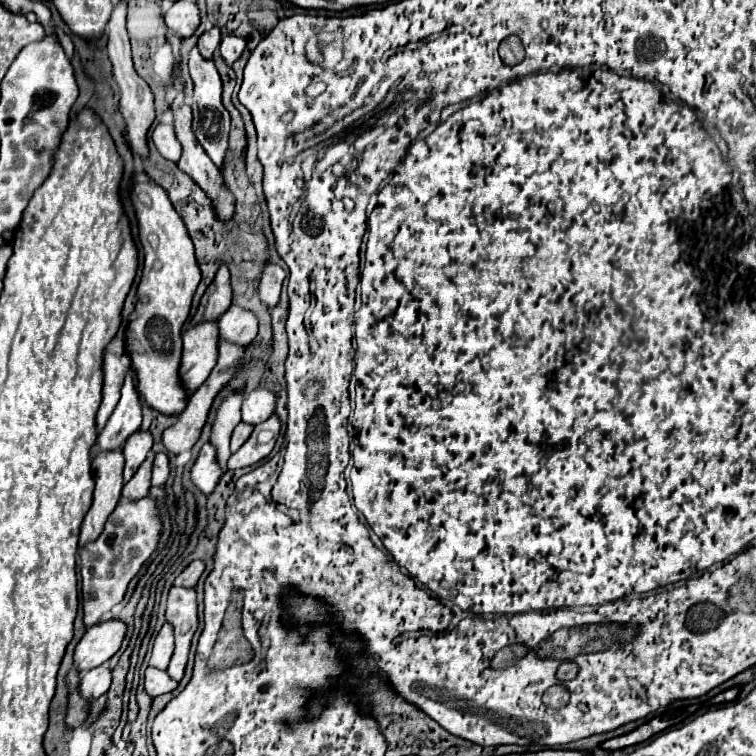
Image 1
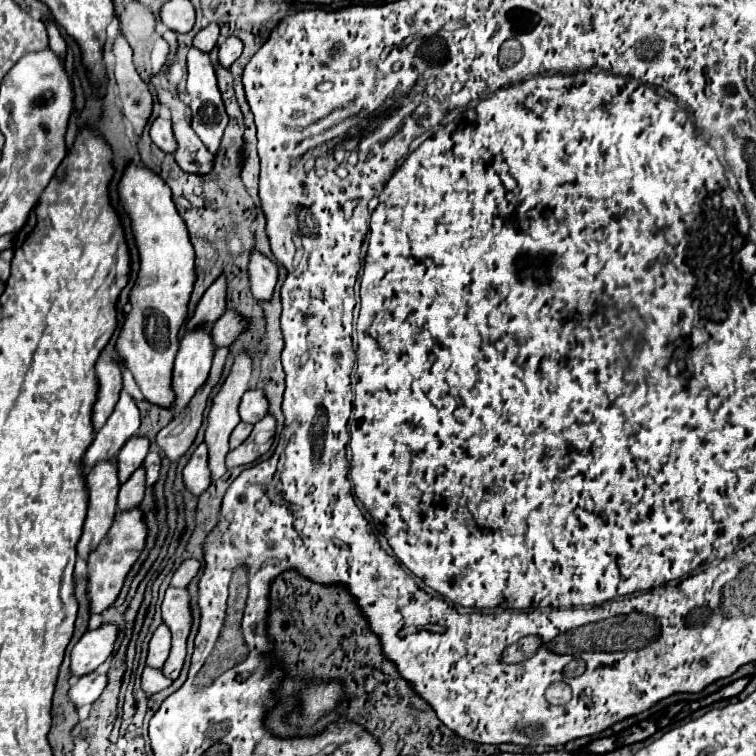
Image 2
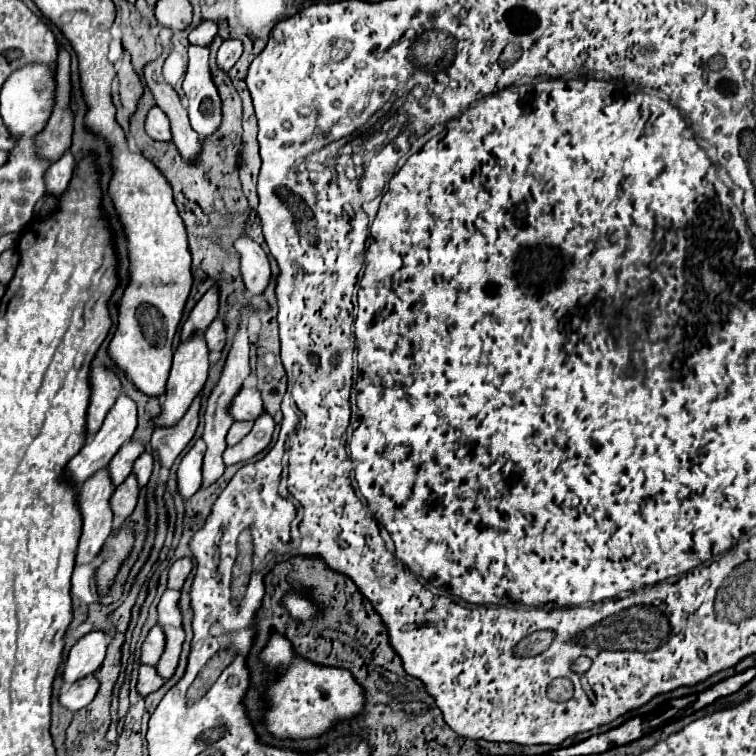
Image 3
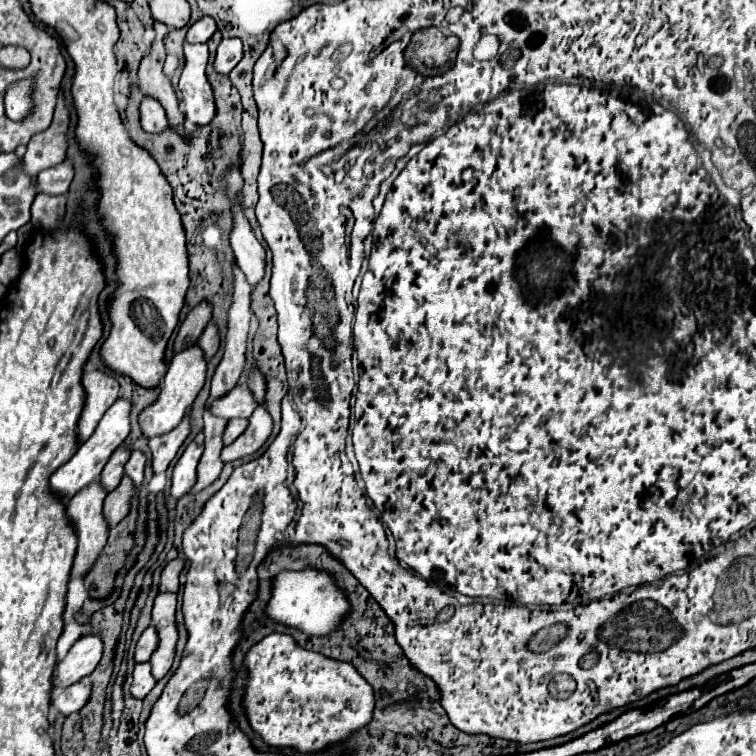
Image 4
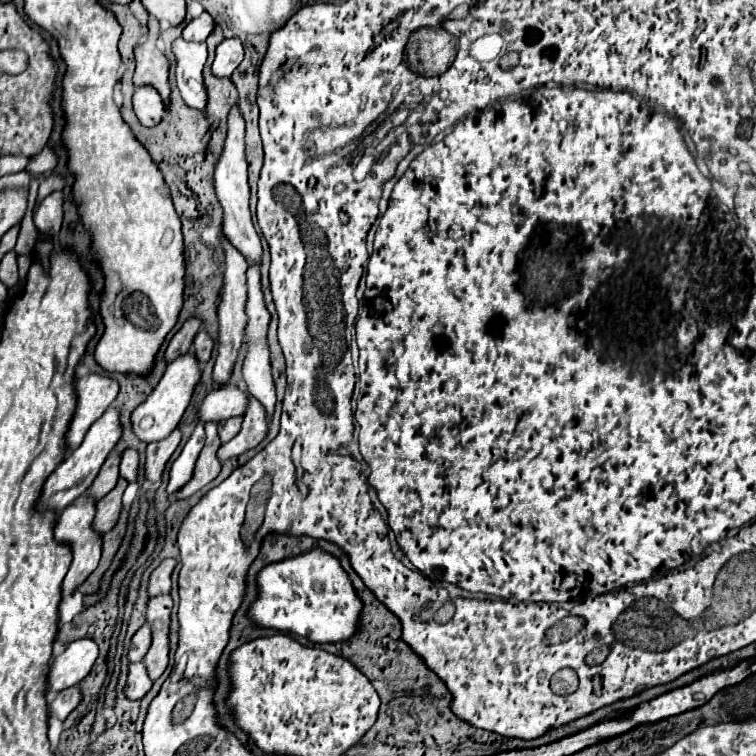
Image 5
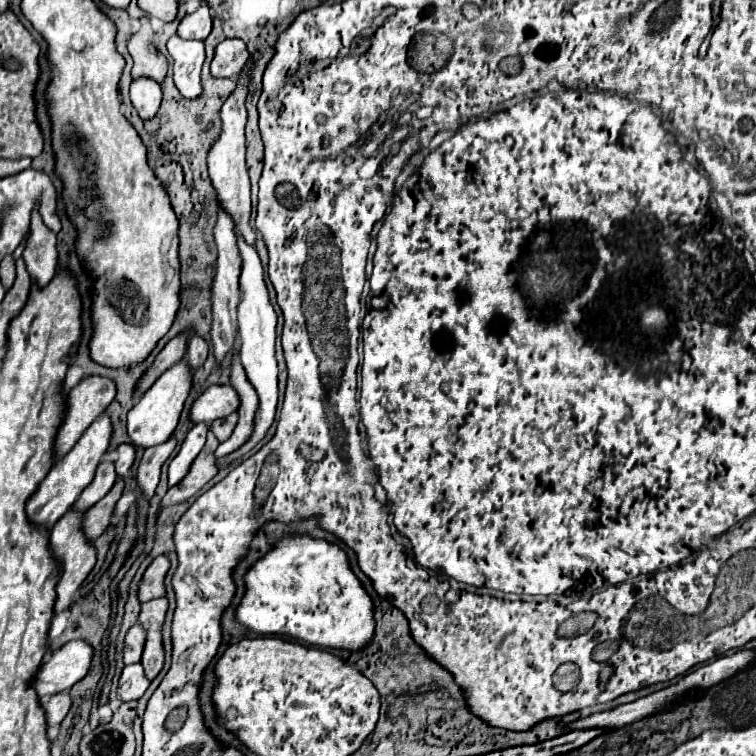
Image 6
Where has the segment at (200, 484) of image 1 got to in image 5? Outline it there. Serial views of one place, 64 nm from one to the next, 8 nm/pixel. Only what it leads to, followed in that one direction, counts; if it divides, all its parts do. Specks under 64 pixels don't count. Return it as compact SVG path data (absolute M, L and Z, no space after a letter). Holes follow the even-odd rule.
M198 424L196 430L192 432L192 436L188 438L188 442L184 444L180 456L174 460L172 468L170 468L170 482L168 482L168 494L174 494L176 490L180 490L190 478L192 478L192 470L194 470L194 462L204 446L204 424Z

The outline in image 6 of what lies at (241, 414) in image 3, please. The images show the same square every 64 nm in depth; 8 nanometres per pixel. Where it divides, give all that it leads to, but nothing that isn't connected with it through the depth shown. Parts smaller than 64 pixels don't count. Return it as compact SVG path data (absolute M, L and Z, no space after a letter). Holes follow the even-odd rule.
M214 384L214 386L206 388L194 400L194 404L190 408L190 420L210 424L218 418L226 418L228 414L236 412L238 404L240 404L240 398L232 386Z

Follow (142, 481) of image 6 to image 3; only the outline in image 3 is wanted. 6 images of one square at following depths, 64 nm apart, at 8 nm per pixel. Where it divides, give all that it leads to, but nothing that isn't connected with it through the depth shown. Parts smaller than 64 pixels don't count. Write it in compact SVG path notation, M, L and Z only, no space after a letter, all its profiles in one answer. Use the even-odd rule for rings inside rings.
M200 396L192 402L184 418L170 428L158 428L152 434L152 450L158 450L158 464L162 468L170 468L178 454L186 448L198 428L198 410L200 410Z

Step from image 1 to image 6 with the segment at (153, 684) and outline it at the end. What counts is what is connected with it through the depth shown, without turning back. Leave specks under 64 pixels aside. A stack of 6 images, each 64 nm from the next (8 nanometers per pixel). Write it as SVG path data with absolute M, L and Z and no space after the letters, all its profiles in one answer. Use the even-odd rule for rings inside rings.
M132 664L132 666L124 666L120 678L118 678L118 696L124 702L130 700L138 700L146 688L150 686L150 680L144 676L142 664Z

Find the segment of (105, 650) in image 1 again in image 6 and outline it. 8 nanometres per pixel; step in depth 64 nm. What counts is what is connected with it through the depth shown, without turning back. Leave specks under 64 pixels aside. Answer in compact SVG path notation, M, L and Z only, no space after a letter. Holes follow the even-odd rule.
M72 640L56 650L30 680L30 686L36 690L38 698L54 696L62 690L68 690L88 672L92 660L92 646L84 640Z

